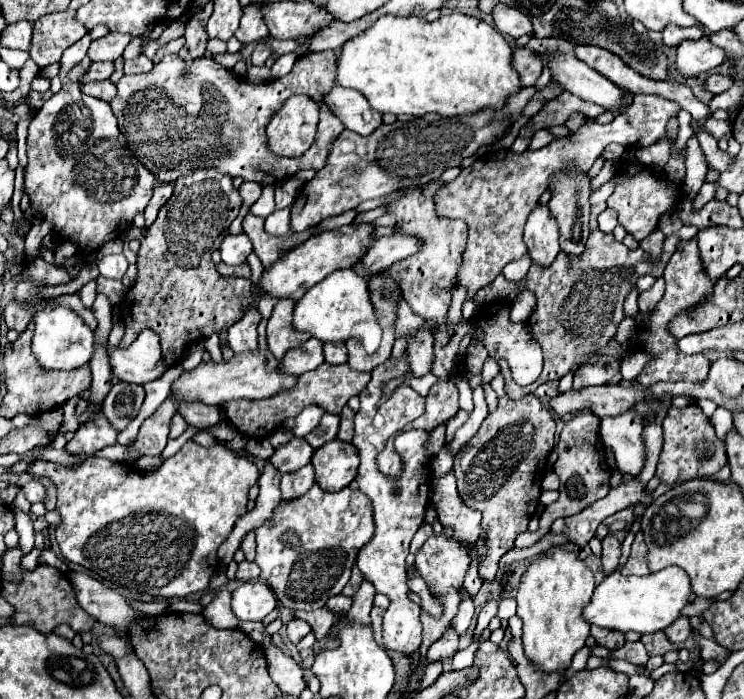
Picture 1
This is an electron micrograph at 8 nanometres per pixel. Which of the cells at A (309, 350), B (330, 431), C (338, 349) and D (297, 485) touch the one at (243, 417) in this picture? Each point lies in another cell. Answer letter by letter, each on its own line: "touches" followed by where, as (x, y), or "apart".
A: touches (311, 370)
B: touches (331, 413)
C: touches (335, 364)
D: apart

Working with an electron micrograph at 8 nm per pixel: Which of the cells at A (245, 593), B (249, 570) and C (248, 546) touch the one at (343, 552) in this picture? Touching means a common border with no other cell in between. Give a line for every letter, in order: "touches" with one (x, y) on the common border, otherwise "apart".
A: touches (271, 589)
B: touches (258, 569)
C: touches (255, 545)

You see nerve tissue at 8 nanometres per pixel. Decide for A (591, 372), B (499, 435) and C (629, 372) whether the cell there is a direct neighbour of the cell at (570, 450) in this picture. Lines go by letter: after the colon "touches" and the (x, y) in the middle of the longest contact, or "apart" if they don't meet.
A: apart
B: touches (517, 536)
C: apart

